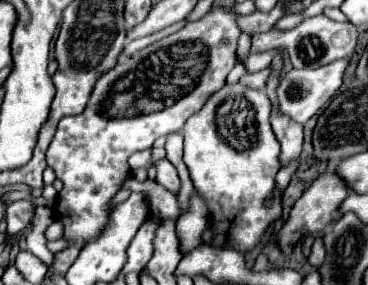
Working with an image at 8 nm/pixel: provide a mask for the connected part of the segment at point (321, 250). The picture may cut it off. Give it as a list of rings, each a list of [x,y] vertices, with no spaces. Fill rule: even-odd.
[[[315,238],[313,242],[313,248],[311,248],[311,254],[309,254],[309,264],[313,264],[315,268],[325,260],[325,246],[323,246],[323,240],[321,238]]]

